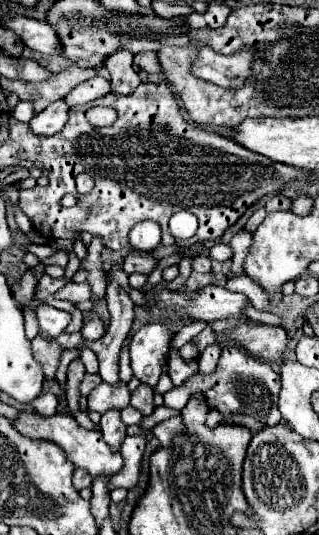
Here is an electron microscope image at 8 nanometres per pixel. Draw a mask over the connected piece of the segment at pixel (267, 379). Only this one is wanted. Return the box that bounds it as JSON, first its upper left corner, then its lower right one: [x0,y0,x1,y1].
[164,346,282,426]

